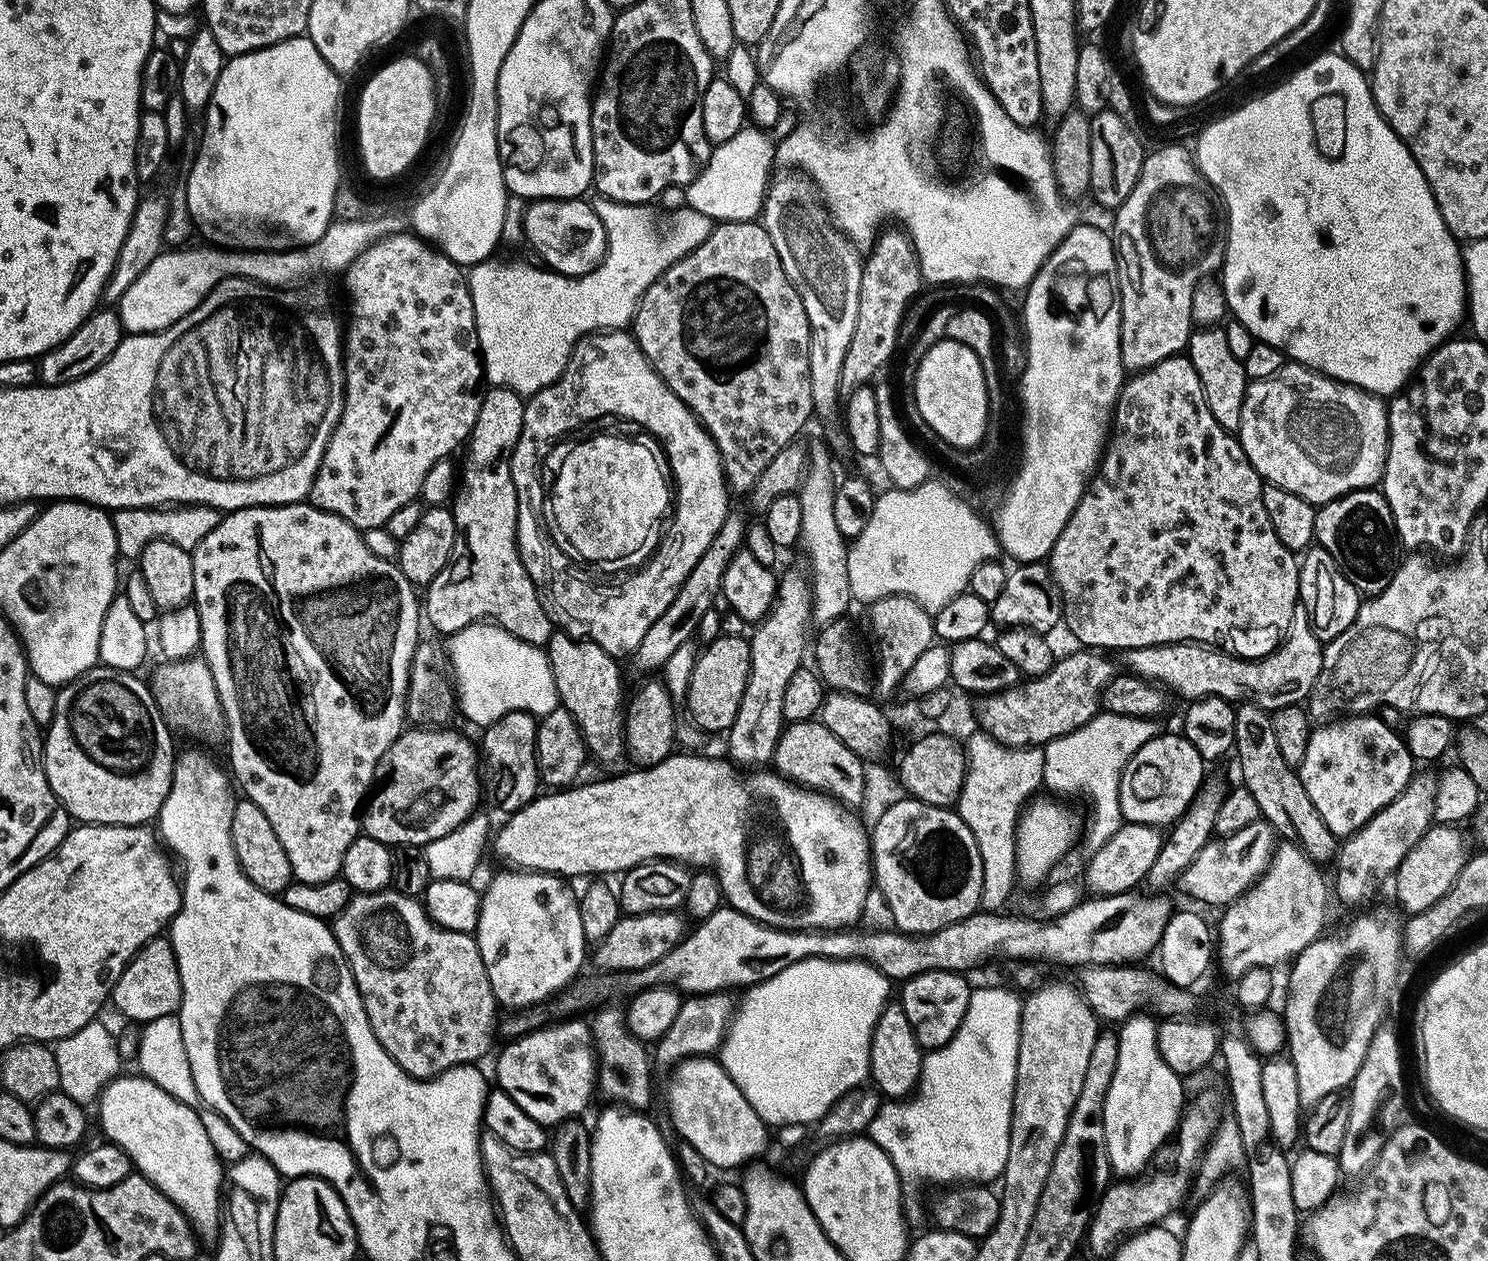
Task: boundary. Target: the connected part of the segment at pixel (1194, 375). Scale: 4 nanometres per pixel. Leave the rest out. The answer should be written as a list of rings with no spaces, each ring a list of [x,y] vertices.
[[[1181,354],[1179,356],[1172,356],[1169,360],[1162,362],[1158,366],[1144,368],[1139,374],[1133,375],[1131,379],[1125,383],[1124,391],[1120,394],[1120,402],[1116,405],[1114,427],[1111,429],[1110,443],[1107,445],[1106,451],[1102,457],[1102,463],[1099,465],[1094,479],[1089,483],[1088,491],[1085,492],[1084,497],[1078,502],[1078,506],[1066,526],[1066,530],[1062,530],[1062,536],[1058,538],[1058,542],[1054,546],[1050,557],[1052,581],[1055,584],[1055,589],[1060,593],[1063,600],[1063,623],[1066,625],[1066,628],[1068,624],[1069,630],[1072,631],[1073,638],[1080,643],[1077,645],[1083,646],[1088,650],[1117,648],[1120,654],[1125,654],[1134,648],[1161,647],[1163,644],[1199,644],[1215,646],[1220,651],[1228,653],[1231,656],[1240,657],[1243,660],[1264,660],[1267,656],[1271,655],[1272,652],[1278,651],[1290,630],[1291,619],[1294,618],[1296,609],[1301,603],[1301,561],[1298,559],[1297,553],[1291,552],[1286,546],[1282,546],[1278,534],[1274,534],[1274,526],[1270,526],[1270,514],[1266,514],[1266,506],[1264,505],[1265,487],[1265,481],[1261,480],[1259,474],[1254,470],[1250,458],[1246,458],[1246,450],[1240,445],[1239,439],[1237,439],[1233,433],[1227,432],[1222,426],[1218,426],[1214,414],[1210,414],[1210,410],[1206,406],[1204,391],[1202,390],[1202,378],[1198,378],[1198,370],[1194,370],[1194,366],[1189,362],[1187,355]]]

